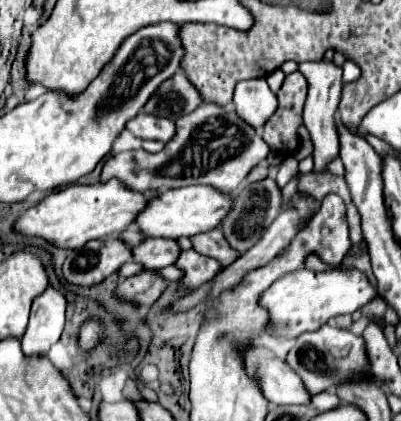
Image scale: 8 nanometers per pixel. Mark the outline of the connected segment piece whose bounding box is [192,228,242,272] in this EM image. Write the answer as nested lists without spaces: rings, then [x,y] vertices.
[[[220,228],[204,232],[204,234],[196,234],[192,238],[192,242],[194,242],[194,250],[196,252],[200,252],[204,256],[212,256],[212,258],[216,258],[220,262],[220,272],[226,266],[230,266],[232,262],[236,262],[238,256],[242,256],[242,254],[236,254],[236,250],[232,250],[228,246],[228,240],[224,238]]]

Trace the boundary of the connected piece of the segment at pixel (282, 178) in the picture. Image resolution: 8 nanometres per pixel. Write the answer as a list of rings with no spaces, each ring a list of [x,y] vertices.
[[[288,157],[285,159],[278,169],[278,173],[276,175],[276,182],[280,188],[283,188],[289,180],[294,176],[296,172],[298,172],[298,162],[293,157]]]

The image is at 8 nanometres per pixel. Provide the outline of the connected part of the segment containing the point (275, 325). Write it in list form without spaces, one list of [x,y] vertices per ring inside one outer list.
[[[300,268],[292,274],[286,274],[278,282],[274,282],[262,296],[260,304],[270,312],[270,330],[276,336],[296,338],[304,332],[314,332],[324,326],[330,318],[340,314],[352,314],[378,298],[378,290],[370,284],[364,272],[352,268],[330,268],[326,272],[314,272],[308,268]]]

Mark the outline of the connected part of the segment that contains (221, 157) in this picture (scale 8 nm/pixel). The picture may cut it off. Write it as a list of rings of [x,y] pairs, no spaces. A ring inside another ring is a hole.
[[[214,102],[200,104],[192,114],[176,120],[176,134],[162,152],[150,154],[146,150],[120,152],[112,156],[102,170],[102,180],[118,178],[134,190],[170,190],[192,184],[208,184],[224,194],[232,194],[238,184],[258,166],[270,152],[256,128],[248,126],[236,112],[230,112],[228,138],[228,110]]]

